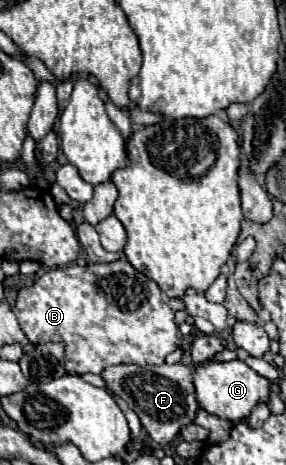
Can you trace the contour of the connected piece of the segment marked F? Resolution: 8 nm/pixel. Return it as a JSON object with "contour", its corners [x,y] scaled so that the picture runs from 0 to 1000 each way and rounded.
{"contour":[[[573,781],[573,785],[510,785],[510,789],[392,785],[392,789],[371,789],[350,806],[371,819],[371,832],[385,837],[385,845],[406,854],[427,854],[455,871],[455,880],[483,888],[510,931],[559,957],[594,953],[622,935],[629,918],[671,910],[692,884],[664,785],[643,785],[643,781],[615,781],[615,785]]]}

